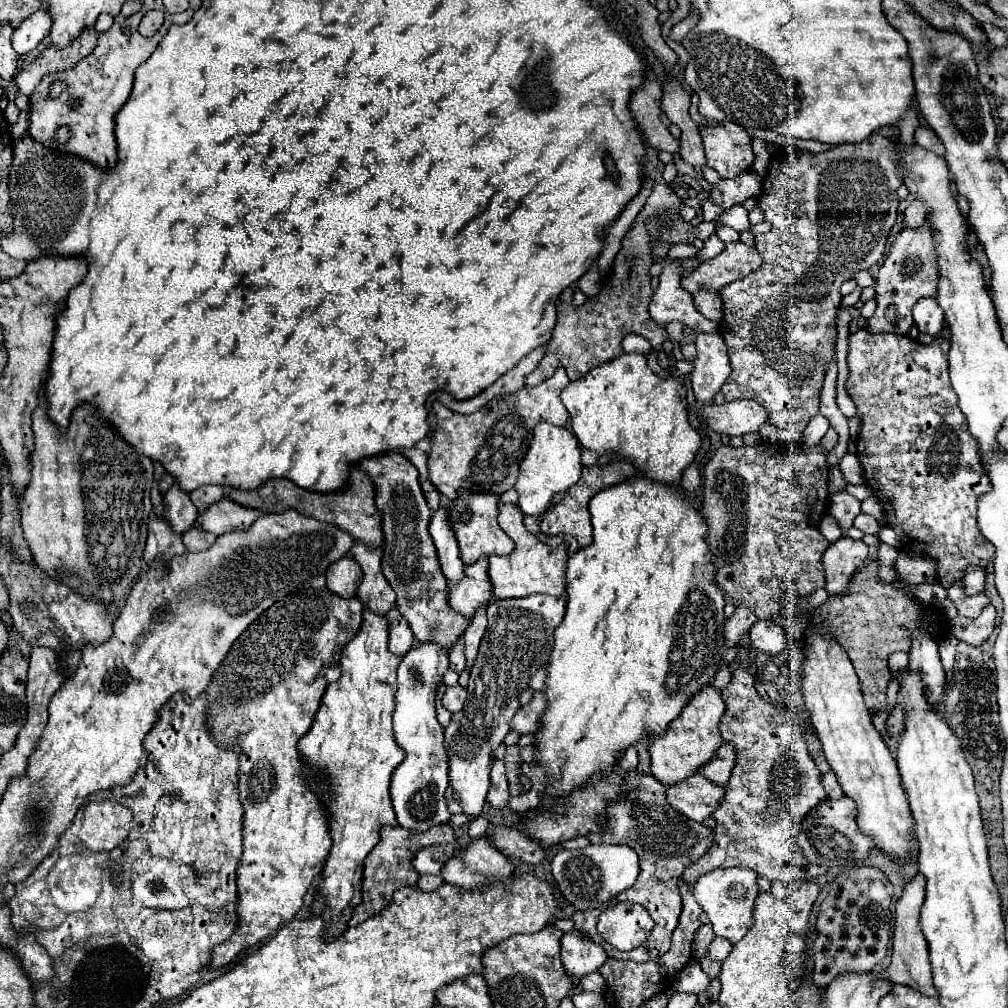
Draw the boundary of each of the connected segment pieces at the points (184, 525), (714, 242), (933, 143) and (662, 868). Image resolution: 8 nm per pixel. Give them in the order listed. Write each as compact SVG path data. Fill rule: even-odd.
M174 484L164 494L164 516L170 522L172 530L186 532L190 526L194 526L198 508L190 502L188 492L184 492L178 484Z
M713 234L704 241L704 248L696 254L696 258L698 258L700 262L706 262L706 260L718 256L718 254L724 250L725 246L726 244L722 242L716 234Z
M920 126L918 130L916 130L916 144L920 146L920 148L924 148L924 150L930 150L930 152L934 152L934 154L944 154L944 146L942 146L942 142L940 142L940 138L930 130L930 128L926 128L926 126Z
M632 772L632 776L628 776L628 780L626 780L626 788L630 790L630 796L622 802L614 802L614 804L608 806L608 828L606 828L606 832L588 834L588 840L592 844L600 844L600 842L606 842L606 840L618 840L618 842L626 842L630 848L634 848L638 852L638 858L640 858L640 874L636 878L636 884L632 888L624 890L622 894L618 894L616 898L612 898L610 902L606 902L604 906L596 908L596 910L574 912L572 920L574 920L576 928L582 930L582 932L588 932L590 938L596 944L600 944L606 950L608 956L612 956L616 960L648 962L648 960L652 960L656 956L662 956L670 950L670 938L672 938L672 932L678 924L678 916L682 912L682 896L680 896L680 890L678 890L678 878L682 876L684 868L688 868L692 862L696 862L700 856L704 856L704 852L710 848L710 844L714 842L714 830L700 824L700 822L694 822L694 820L686 818L680 812L676 812L666 802L666 786L660 784L650 774ZM616 902L642 904L654 920L654 930L650 932L648 940L642 942L632 952L620 952L620 950L612 948L596 930L598 914L606 906L612 906Z

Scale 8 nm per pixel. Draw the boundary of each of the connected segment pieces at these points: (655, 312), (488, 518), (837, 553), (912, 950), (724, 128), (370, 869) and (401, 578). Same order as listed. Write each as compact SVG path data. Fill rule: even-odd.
M684 260L682 266L678 264L668 264L664 262L664 270L660 274L660 284L654 290L652 302L650 302L650 316L658 324L668 324L668 322L682 322L684 326L698 330L698 332L716 332L718 324L710 322L704 318L694 302L692 294L680 286L680 274L682 270L694 270L698 266L696 260Z
M460 492L456 500L448 506L448 520L452 526L452 532L460 546L460 556L464 564L476 562L482 554L498 554L498 556L510 556L514 552L514 542L504 534L504 530L496 522L498 516L498 496L496 494L470 494Z
M842 536L822 556L824 576L826 576L826 590L828 594L846 594L850 592L850 580L856 570L866 562L868 546L862 540L852 540Z
M916 874L914 878L908 878L902 890L900 900L896 902L896 912L894 912L894 934L892 934L892 962L886 968L886 976L892 982L914 986L920 994L926 996L936 996L934 986L932 986L932 974L930 974L930 960L928 960L928 946L924 940L924 934L918 924L920 908L924 904L924 890L926 890L926 880L922 874Z
M724 122L716 128L700 126L700 136L708 166L722 178L736 178L752 170L754 152L750 146L750 136L742 126L734 122Z
M448 824L434 826L420 834L406 830L402 826L382 826L380 842L374 846L372 856L368 856L364 860L364 878L362 878L362 894L364 894L362 900L364 902L362 902L362 906L358 906L360 910L356 910L356 916L350 918L350 926L356 926L356 924L364 922L366 918L384 910L392 902L392 894L400 886L414 886L418 882L418 872L412 866L412 858L418 850L432 846L432 844L448 844L448 842L454 842L454 832Z
M396 450L386 452L386 454L378 454L378 456L372 456L372 458L362 458L360 462L356 462L356 466L360 466L360 470L364 470L370 476L370 480L374 482L374 488L376 488L376 506L382 512L382 532L384 532L382 572L386 576L386 580L390 582L392 590L398 596L396 598L398 610L402 612L402 616L410 624L416 640L420 640L420 642L422 640L434 640L440 646L452 648L452 644L458 640L460 634L464 634L464 630L470 622L466 622L466 618L462 618L462 614L456 614L448 604L446 578L442 578L436 548L434 548L434 542L428 534L428 524L430 524L430 518L432 518L432 510L430 510L428 502L424 500L424 492L422 492L420 482L418 482L418 470L414 468L414 464L410 460L406 460Z

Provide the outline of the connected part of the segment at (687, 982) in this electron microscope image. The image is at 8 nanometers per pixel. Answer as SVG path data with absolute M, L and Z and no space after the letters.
M692 958L692 960L684 966L682 974L678 976L676 990L678 990L678 992L690 992L690 994L696 994L696 996L698 996L698 994L704 994L704 992L708 990L708 986L710 986L710 978L702 972L698 960Z

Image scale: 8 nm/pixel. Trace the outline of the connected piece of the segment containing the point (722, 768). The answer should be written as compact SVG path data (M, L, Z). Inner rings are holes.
M722 744L716 752L716 756L704 764L702 768L698 768L698 774L704 774L704 778L708 778L710 782L724 786L732 774L734 768L734 760L736 760L736 750L730 744Z

